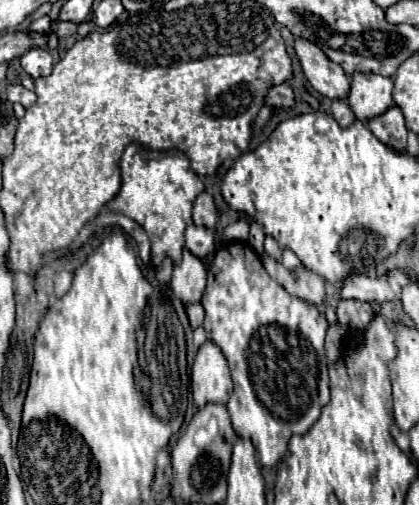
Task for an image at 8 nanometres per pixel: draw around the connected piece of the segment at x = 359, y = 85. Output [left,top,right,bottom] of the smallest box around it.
[348,72,394,122]

